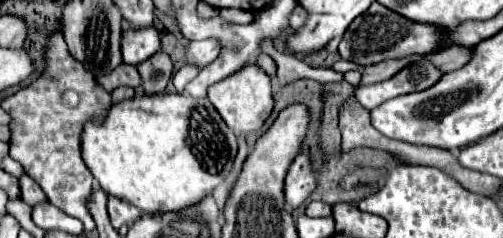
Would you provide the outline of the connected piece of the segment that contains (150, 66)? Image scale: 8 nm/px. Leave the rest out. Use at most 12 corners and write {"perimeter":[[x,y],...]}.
{"perimeter":[[163,51],[139,67],[141,93],[159,95],[171,79],[171,59]]}

